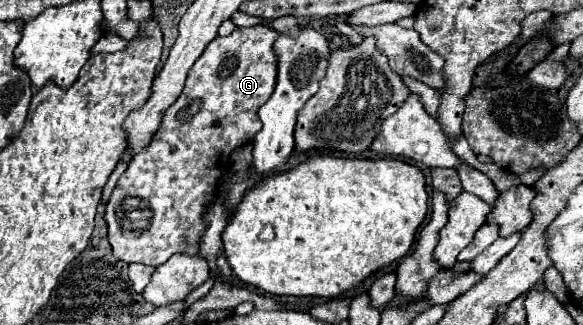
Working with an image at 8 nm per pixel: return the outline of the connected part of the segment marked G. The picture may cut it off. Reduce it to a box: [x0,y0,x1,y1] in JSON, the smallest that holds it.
[106,26,278,266]

